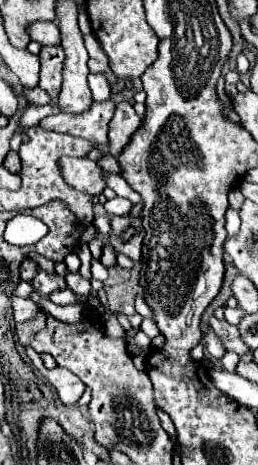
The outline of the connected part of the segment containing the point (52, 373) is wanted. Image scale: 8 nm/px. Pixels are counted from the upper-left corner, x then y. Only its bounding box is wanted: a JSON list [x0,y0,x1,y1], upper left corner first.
[25,348,85,404]

